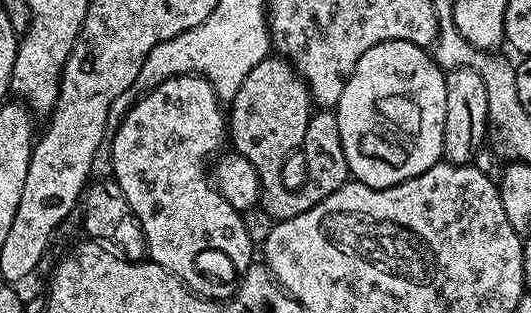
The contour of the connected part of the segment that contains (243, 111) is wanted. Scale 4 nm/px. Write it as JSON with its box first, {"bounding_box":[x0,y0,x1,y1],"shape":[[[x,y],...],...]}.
{"bounding_box":[229,57,349,220],"shape":[[[268,57],[255,66],[253,73],[245,77],[237,97],[229,103],[229,143],[234,154],[245,157],[261,181],[263,198],[261,208],[273,220],[297,217],[297,213],[313,209],[325,197],[337,193],[349,181],[345,149],[341,145],[341,129],[333,131],[333,153],[321,153],[313,159],[313,173],[300,191],[285,189],[281,181],[283,162],[294,151],[300,150],[303,138],[309,129],[313,114],[311,91],[303,76],[286,58]]]}

